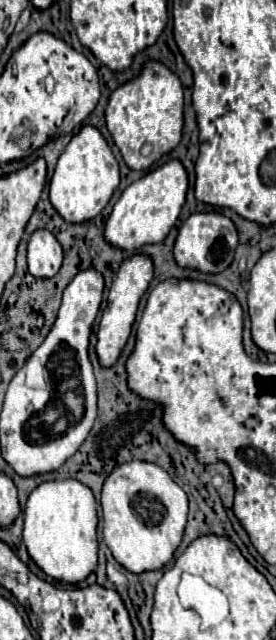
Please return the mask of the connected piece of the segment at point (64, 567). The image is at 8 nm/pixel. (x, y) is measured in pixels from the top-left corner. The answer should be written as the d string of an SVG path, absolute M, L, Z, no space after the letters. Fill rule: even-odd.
M54 480L40 484L26 502L24 544L36 566L50 578L64 584L78 584L88 578L98 562L96 500L88 486L78 480Z

